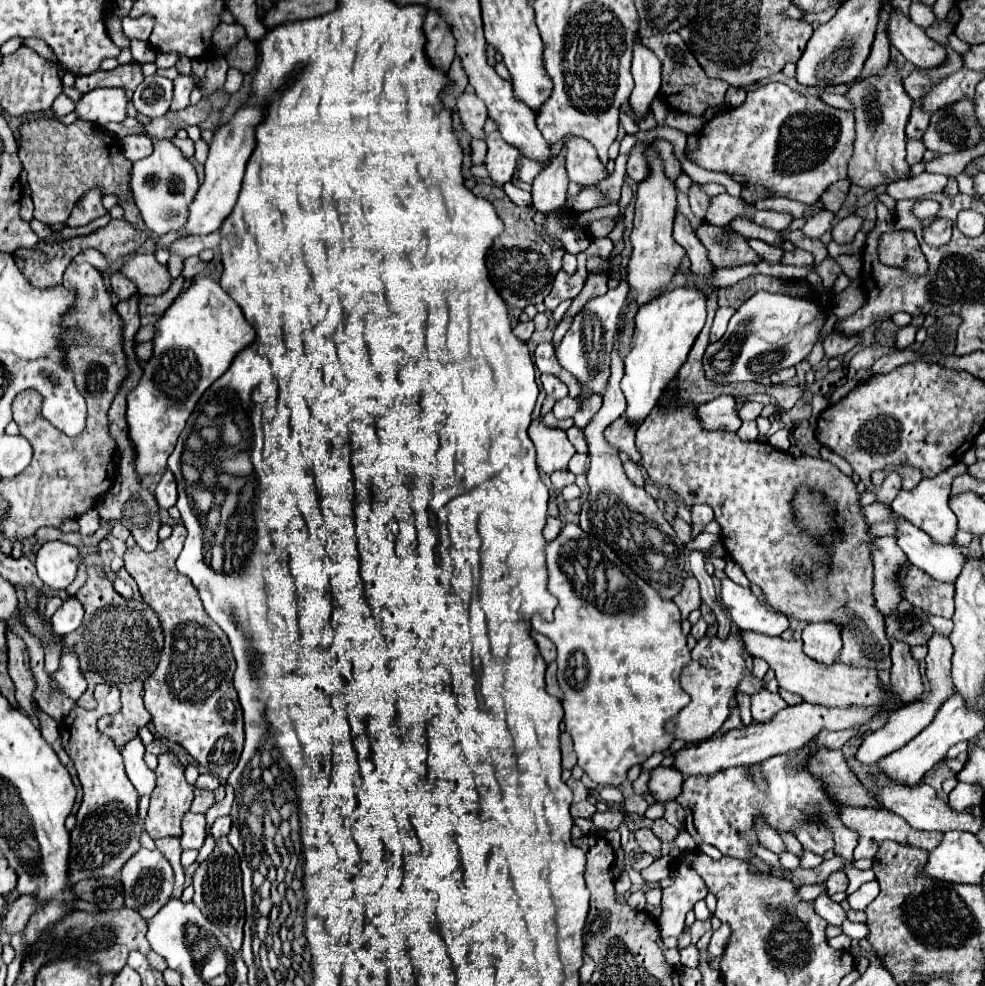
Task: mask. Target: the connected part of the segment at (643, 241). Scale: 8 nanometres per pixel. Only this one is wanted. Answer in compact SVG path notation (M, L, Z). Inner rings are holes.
M653 150L647 154L651 164L651 176L639 184L637 202L635 202L635 222L631 232L631 258L627 264L627 282L629 282L629 304L641 308L645 302L655 300L665 292L671 278L679 270L679 264L685 256L685 250L673 240L673 220L675 220L675 188L671 180L663 174L663 162Z

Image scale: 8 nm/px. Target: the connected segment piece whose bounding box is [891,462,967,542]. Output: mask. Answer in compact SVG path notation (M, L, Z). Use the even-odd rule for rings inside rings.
M959 462L959 464L955 464L955 466L951 466L949 470L945 470L945 472L941 472L941 474L937 474L937 476L933 476L933 478L923 478L921 482L919 482L919 486L917 488L913 488L913 490L901 490L899 492L899 496L893 500L893 510L897 512L897 514L901 514L907 522L911 522L913 526L917 526L917 528L921 528L921 530L925 530L935 542L953 542L953 536L955 536L955 522L957 522L957 518L955 518L955 514L951 512L951 508L949 508L949 496L951 496L951 482L953 482L953 478L959 474L959 472L965 472L967 470L967 466L963 464L963 462Z

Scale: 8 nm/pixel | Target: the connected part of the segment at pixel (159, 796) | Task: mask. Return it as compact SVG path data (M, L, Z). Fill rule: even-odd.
M167 750L167 752L159 754L159 766L155 770L157 788L151 794L149 814L145 818L145 830L153 840L167 838L167 836L181 836L181 818L185 812L189 812L191 802L193 802L193 786L185 780L183 772L185 772L185 768L173 752Z

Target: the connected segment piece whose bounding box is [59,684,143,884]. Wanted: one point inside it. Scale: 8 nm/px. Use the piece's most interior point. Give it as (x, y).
(107, 833)

